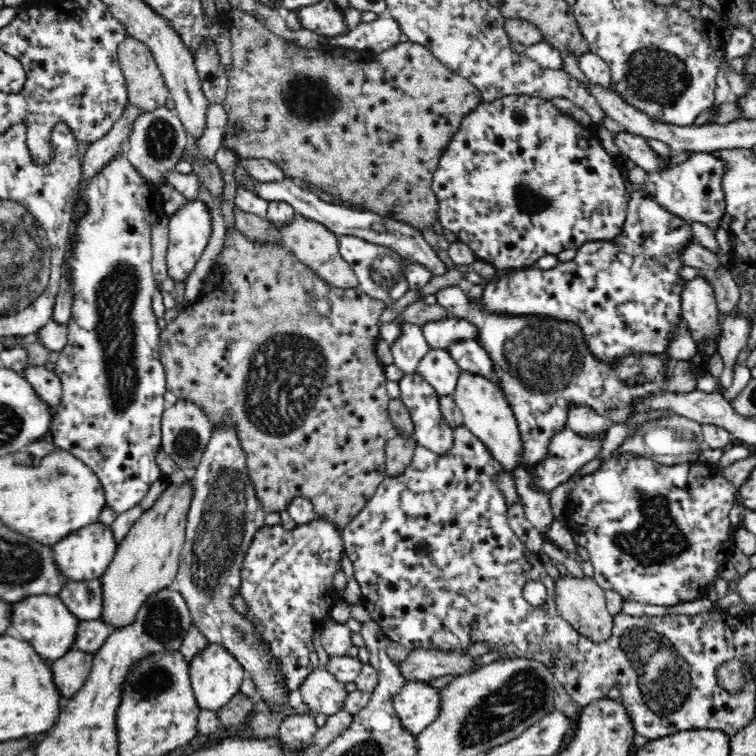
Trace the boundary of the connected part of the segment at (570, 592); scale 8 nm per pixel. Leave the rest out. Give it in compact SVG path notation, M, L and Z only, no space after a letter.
M572 575L560 577L555 582L554 600L558 613L566 619L581 636L589 638L592 642L604 642L612 636L614 628L613 614L606 606L605 591L593 580L584 576L574 578Z

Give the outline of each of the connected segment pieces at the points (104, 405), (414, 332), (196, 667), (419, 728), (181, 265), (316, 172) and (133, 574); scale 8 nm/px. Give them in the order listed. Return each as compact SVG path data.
M124 154L116 156L103 170L98 171L94 177L90 177L83 182L83 191L77 192L83 199L83 215L71 227L71 249L65 258L63 270L69 278L71 286L71 308L70 322L67 324L67 343L62 350L59 350L58 359L55 362L56 376L62 381L62 404L56 408L56 413L52 415L50 440L59 448L67 450L76 458L79 458L90 470L94 471L99 481L102 483L105 503L110 506L114 513L120 515L138 506L140 500L148 494L148 489L156 480L160 480L164 474L160 470L160 465L156 461L156 452L162 446L161 418L164 414L164 393L166 392L166 373L164 365L160 361L160 328L156 323L156 315L152 308L152 294L156 290L153 275L152 262L152 226L164 216L164 206L160 200L159 193L154 194L150 190L148 182L130 165Z
M402 314L396 319L396 325L400 325L400 338L390 346L394 357L394 364L405 375L414 375L420 360L431 348L426 342L422 329L412 322L401 322Z
M210 643L197 656L189 662L189 675L195 701L201 710L220 710L222 706L230 702L234 694L238 694L242 675L245 668L230 654L230 652L218 645Z
M407 681L393 698L400 724L418 736L439 715L439 690L428 681Z
M187 201L169 217L169 246L167 248L167 274L175 282L186 282L212 232L210 213L208 207L202 201Z
M232 8L225 14L225 22L232 40L232 71L228 74L228 95L222 104L227 114L225 131L221 141L222 150L232 150L232 153L242 158L263 158L278 166L288 178L294 181L305 181L316 184L318 188L328 192L334 198L362 206L366 211L388 216L392 220L402 221L420 231L432 228L432 223L438 220L438 199L432 191L434 174L438 169L440 156L446 152L450 138L460 130L462 118L473 112L482 102L480 90L470 84L466 78L454 73L442 65L430 53L430 50L416 43L402 42L384 52L371 52L362 49L344 49L326 42L317 49L303 49L292 41L286 41L281 36L271 32L260 19L254 15Z
M190 475L182 485L169 482L154 505L140 515L140 519L117 546L106 573L100 579L103 592L101 619L112 630L132 624L150 594L174 587L182 548L185 546L185 530L192 497Z

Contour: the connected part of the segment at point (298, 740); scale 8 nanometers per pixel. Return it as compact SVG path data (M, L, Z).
M307 712L285 717L276 736L281 746L289 750L309 747L315 732L319 729L314 722L314 716L314 713Z

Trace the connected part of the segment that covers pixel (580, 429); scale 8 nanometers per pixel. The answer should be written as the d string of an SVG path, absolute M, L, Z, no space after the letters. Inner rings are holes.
M576 405L569 408L567 414L568 428L582 437L603 437L608 430L608 422L604 415L588 405Z

